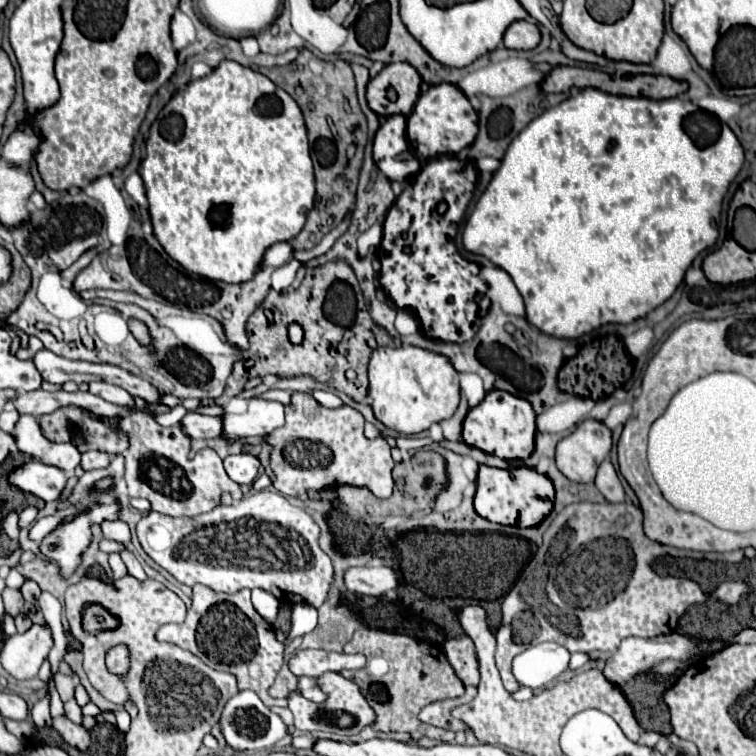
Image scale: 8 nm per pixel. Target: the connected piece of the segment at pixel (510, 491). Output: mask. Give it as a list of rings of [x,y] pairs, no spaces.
[[[481,465],[477,471],[475,511],[487,521],[501,523],[501,525],[535,527],[553,509],[553,497],[555,497],[553,483],[545,475],[541,475],[529,467],[497,469],[497,467]]]

